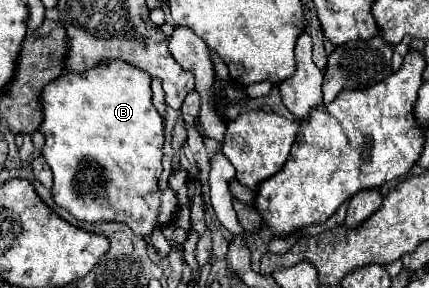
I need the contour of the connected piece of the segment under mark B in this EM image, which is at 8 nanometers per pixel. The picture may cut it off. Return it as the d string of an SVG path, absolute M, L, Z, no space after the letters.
M104 62L104 66L94 66L92 70L84 70L84 74L66 72L44 86L40 102L44 118L38 130L46 138L42 156L54 174L52 196L58 206L88 224L124 222L140 236L150 234L156 224L164 226L174 218L178 208L174 192L158 190L164 124L152 106L150 76L144 70L128 62Z

